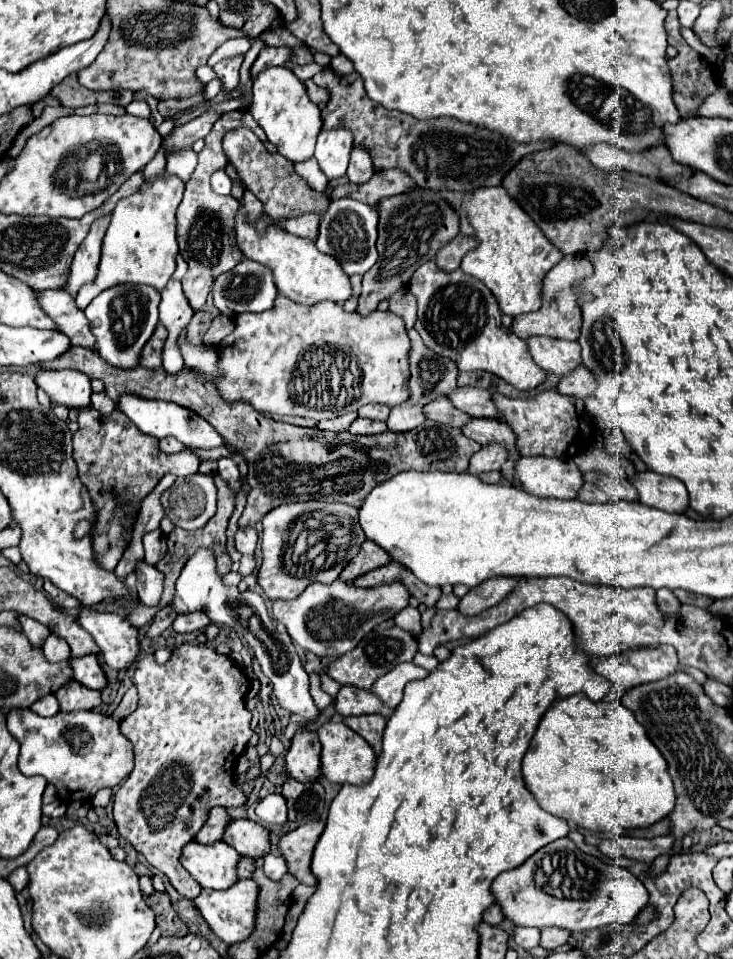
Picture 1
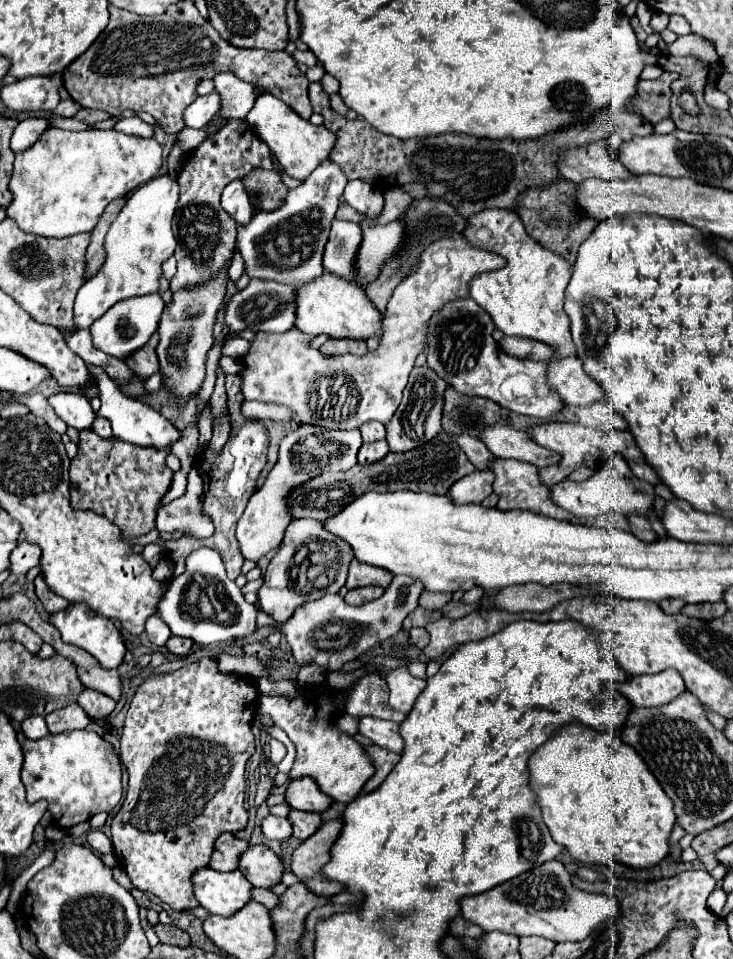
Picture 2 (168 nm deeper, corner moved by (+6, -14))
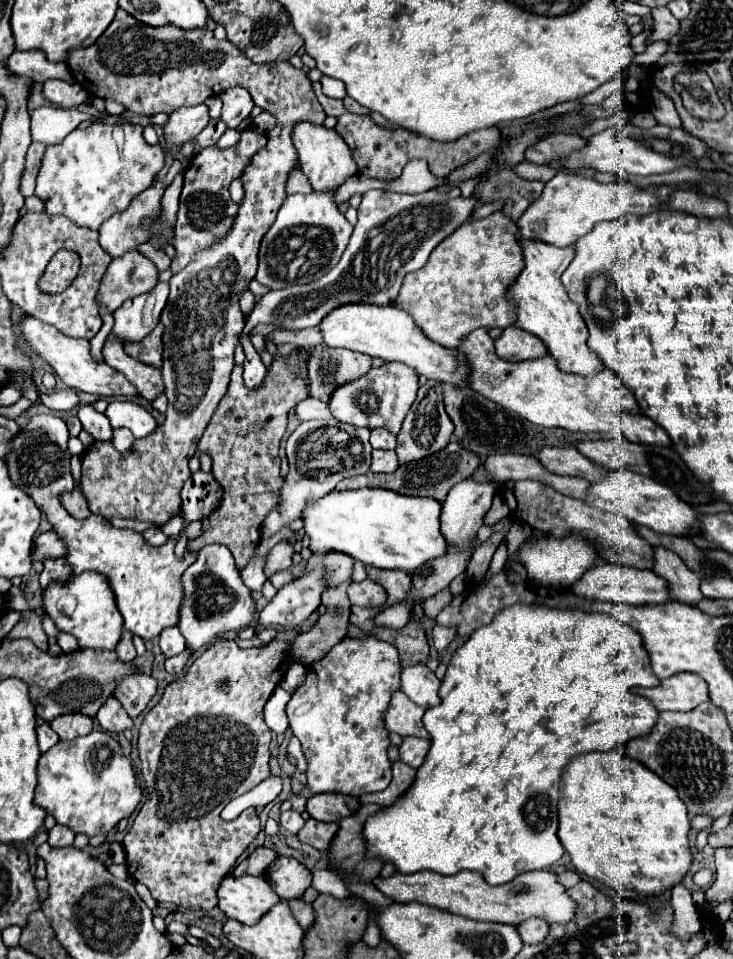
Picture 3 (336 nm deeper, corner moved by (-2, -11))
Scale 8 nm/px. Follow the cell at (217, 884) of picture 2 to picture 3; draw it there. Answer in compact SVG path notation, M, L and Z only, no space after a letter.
M224 877L218 889L218 907L228 919L244 925L256 925L278 901L280 897L262 877Z

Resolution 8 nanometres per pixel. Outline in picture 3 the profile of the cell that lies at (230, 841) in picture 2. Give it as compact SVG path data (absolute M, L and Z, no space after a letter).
M260 847L256 849L246 861L242 861L236 869L234 869L234 875L240 877L240 875L254 875L254 877L264 877L268 873L268 867L274 863L278 855L272 851L272 849L266 849L266 847Z

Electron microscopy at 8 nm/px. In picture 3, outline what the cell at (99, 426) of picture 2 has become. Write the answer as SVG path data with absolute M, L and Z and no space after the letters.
M116 429L114 431L114 439L112 445L120 451L120 453L128 453L128 449L132 449L136 437L132 437L132 433L128 433L128 429Z

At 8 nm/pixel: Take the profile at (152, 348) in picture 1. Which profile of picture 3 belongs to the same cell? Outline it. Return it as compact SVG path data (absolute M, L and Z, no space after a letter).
M158 323L156 329L148 337L144 337L144 341L124 343L126 353L142 363L160 367L162 365L162 331L164 331L164 325Z

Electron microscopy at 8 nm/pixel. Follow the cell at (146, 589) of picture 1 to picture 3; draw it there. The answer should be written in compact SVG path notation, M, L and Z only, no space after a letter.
M168 627L162 631L160 635L160 649L164 653L164 657L174 657L178 653L182 653L186 649L186 641L182 637L182 633L178 631L178 627Z

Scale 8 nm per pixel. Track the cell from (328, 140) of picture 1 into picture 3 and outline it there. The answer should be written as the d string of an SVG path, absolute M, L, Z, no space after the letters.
M334 191L310 195L290 195L278 211L276 223L264 235L260 245L260 265L256 281L270 289L286 289L288 285L304 285L324 277L342 257L352 225L338 211Z

